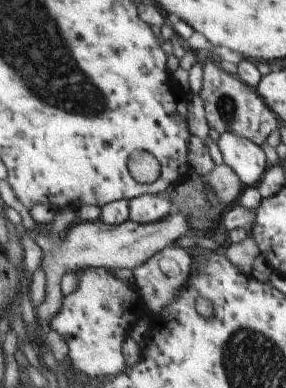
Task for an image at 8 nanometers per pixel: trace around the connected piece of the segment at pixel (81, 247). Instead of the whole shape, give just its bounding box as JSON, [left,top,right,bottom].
[32,210,191,332]

